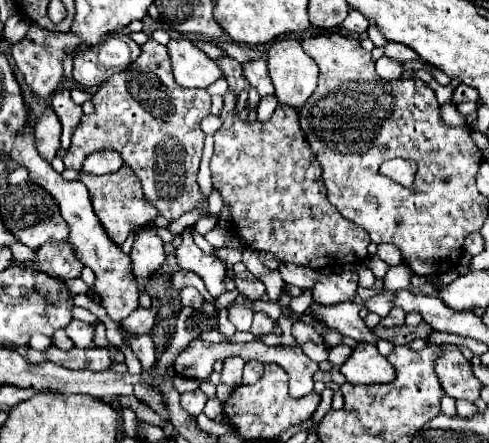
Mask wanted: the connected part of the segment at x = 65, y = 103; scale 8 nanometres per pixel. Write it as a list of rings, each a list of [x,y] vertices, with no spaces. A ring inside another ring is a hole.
[[[58,88],[52,96],[52,104],[50,104],[62,124],[62,148],[66,150],[70,146],[70,136],[74,132],[74,128],[78,126],[78,120],[82,118],[82,108],[78,104],[72,102],[70,98],[70,90],[68,88]]]

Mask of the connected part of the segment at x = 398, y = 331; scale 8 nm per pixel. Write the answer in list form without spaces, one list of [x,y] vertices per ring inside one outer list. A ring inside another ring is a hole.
[[[422,322],[420,326],[394,326],[394,328],[386,328],[386,326],[374,326],[372,328],[374,334],[382,340],[390,340],[392,344],[408,344],[414,338],[428,338],[432,334],[432,328],[426,328],[426,324]]]

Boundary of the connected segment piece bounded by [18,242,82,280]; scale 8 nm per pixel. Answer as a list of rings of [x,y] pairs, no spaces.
[[[46,242],[36,250],[36,260],[22,262],[18,266],[34,268],[60,280],[78,278],[82,270],[82,262],[74,256],[72,248],[66,242]]]

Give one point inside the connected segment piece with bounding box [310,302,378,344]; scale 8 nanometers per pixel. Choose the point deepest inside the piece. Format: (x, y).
(344, 318)

